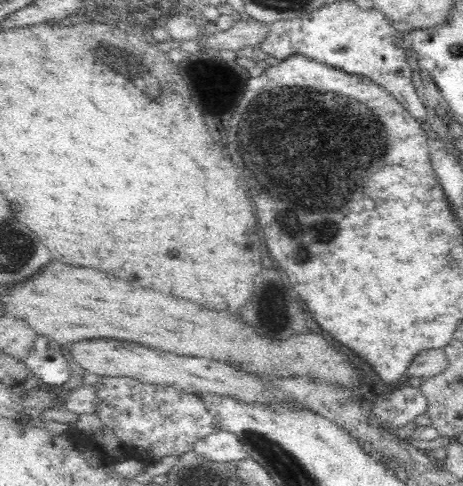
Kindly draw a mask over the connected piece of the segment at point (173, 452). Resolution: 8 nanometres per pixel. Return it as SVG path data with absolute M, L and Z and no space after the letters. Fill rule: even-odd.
M102 377L96 384L98 404L94 414L100 418L103 425L112 428L121 442L136 448L138 454L146 452L146 456L155 458L156 462L163 456L178 456L192 451L194 444L220 429L218 421L202 403L198 395L184 392L170 385L144 384L130 377Z

